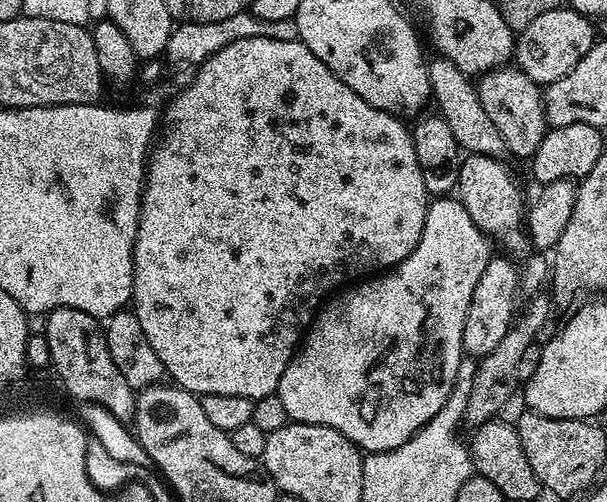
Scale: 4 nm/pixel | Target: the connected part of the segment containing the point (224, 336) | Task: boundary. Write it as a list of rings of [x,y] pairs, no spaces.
[[[264,36],[248,38],[247,40],[235,40],[231,44],[227,44],[227,48],[221,48],[219,52],[215,52],[215,56],[211,56],[208,60],[202,62],[200,66],[196,67],[194,74],[197,75],[170,100],[165,114],[163,110],[164,133],[156,139],[147,163],[145,190],[141,194],[139,228],[137,229],[135,248],[133,249],[133,297],[131,299],[131,309],[137,315],[139,325],[143,327],[143,333],[147,335],[147,341],[150,342],[151,348],[155,348],[156,354],[159,355],[159,360],[163,360],[163,368],[166,375],[181,389],[190,390],[192,394],[198,396],[218,394],[219,396],[247,396],[256,400],[268,394],[277,393],[279,380],[298,349],[305,331],[309,329],[319,307],[334,291],[344,287],[350,280],[361,280],[366,276],[384,272],[399,265],[407,256],[411,256],[415,244],[419,244],[419,236],[423,236],[423,224],[427,216],[431,195],[423,188],[423,172],[419,172],[419,160],[415,160],[415,144],[413,143],[410,127],[408,125],[404,126],[401,123],[404,121],[398,115],[388,114],[379,108],[371,108],[371,104],[367,104],[367,100],[363,100],[355,92],[351,92],[351,88],[347,88],[347,84],[343,84],[343,80],[339,80],[339,76],[335,76],[331,72],[331,68],[327,68],[327,64],[323,64],[323,60],[319,60],[319,56],[315,56],[315,52],[311,52],[311,48],[304,46],[300,40],[292,42],[291,40],[279,40],[278,38],[266,38]]]

